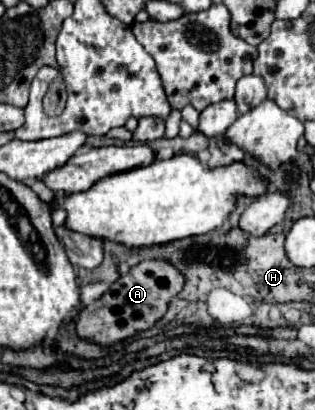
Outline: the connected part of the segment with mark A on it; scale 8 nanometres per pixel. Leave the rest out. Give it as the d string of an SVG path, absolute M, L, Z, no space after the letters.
M143 260L133 266L125 276L109 286L109 290L91 306L83 306L77 320L77 334L91 342L109 346L125 340L137 332L151 328L169 306L169 300L183 290L185 278L167 260Z

